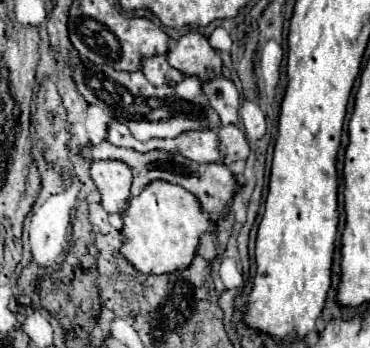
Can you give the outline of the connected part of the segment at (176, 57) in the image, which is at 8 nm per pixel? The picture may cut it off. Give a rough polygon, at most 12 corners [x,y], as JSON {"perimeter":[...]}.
{"perimeter":[[198,31],[182,35],[166,59],[184,75],[208,81],[222,59]]}

